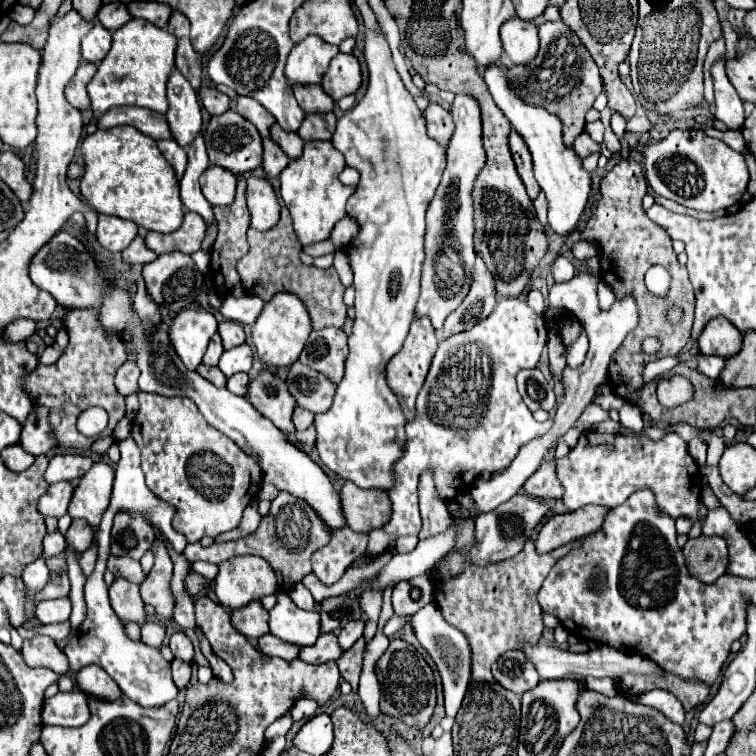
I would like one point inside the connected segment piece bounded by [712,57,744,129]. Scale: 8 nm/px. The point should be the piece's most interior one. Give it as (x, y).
(729, 109)

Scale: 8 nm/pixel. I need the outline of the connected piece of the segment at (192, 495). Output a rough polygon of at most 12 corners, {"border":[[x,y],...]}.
{"border":[[138,393],[132,439],[172,527],[232,531],[260,461],[188,397]]}

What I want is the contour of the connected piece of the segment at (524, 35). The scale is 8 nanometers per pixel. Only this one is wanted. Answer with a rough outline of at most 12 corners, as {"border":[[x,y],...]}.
{"border":[[518,17],[502,25],[506,57],[530,63],[540,49],[538,27]]}

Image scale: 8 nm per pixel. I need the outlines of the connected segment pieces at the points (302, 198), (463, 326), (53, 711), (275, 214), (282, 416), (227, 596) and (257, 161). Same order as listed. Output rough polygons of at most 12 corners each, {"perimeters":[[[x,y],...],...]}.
{"perimeters":[[[306,141],[280,173],[302,245],[328,239],[354,187],[332,141]],[[478,257],[474,281],[446,317],[444,339],[472,329],[496,305],[494,279]],[[82,691],[44,701],[42,723],[80,727],[90,719]],[[250,175],[246,199],[252,227],[272,229],[280,205],[272,183]],[[262,371],[248,399],[284,435],[296,403],[282,379]],[[256,555],[218,565],[214,593],[238,609],[276,591],[270,563]],[[232,109],[204,131],[210,165],[250,173],[262,137]]]}

